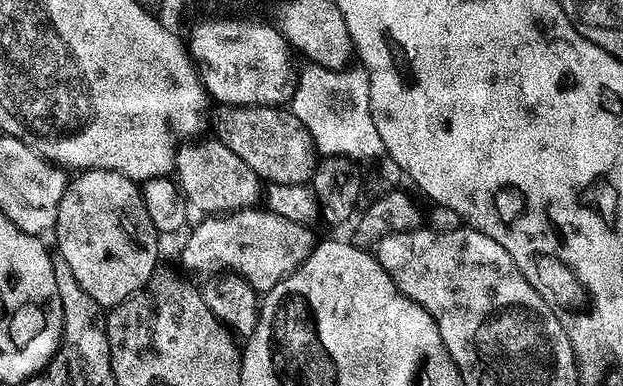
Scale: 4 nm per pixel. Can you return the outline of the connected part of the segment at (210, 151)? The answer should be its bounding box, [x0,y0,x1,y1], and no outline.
[174,137,262,215]

